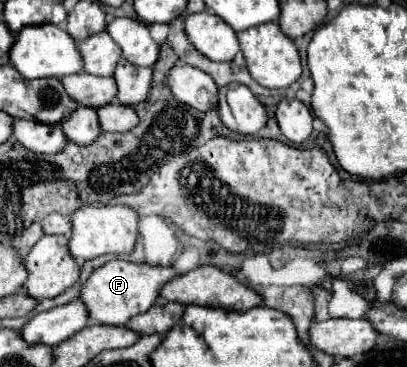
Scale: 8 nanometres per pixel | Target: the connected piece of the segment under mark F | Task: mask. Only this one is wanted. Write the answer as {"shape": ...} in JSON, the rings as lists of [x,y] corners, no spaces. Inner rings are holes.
{"shape":[[[117,258],[93,270],[93,274],[81,286],[79,300],[85,304],[87,314],[93,322],[103,326],[123,326],[125,320],[147,312],[157,302],[161,284],[169,282],[173,276],[177,276],[177,272],[171,266],[157,268],[149,264],[131,264]]]}

